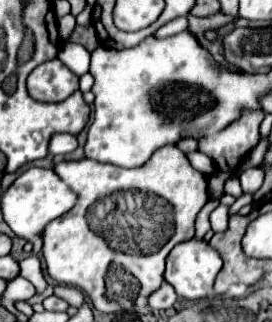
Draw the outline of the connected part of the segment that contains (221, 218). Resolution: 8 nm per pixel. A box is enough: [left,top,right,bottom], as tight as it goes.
[210,205,228,231]

